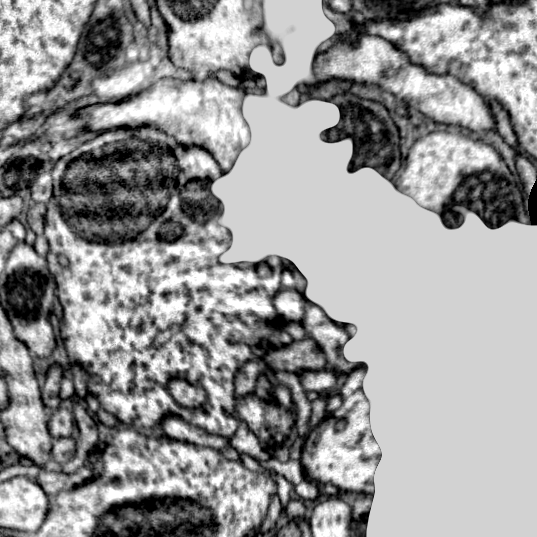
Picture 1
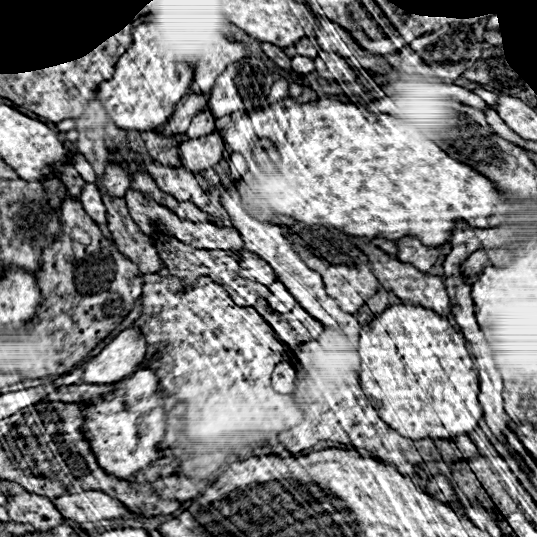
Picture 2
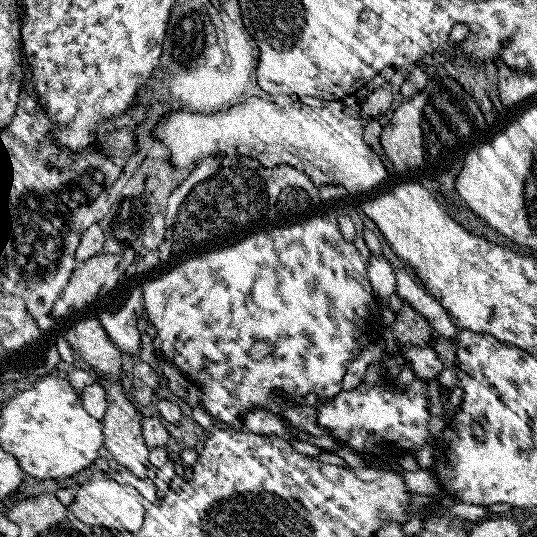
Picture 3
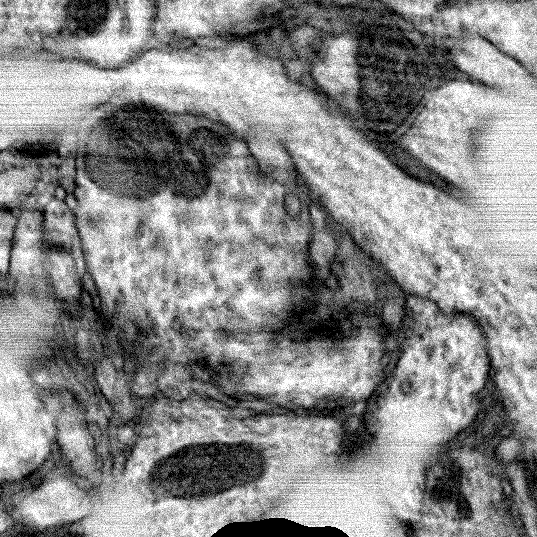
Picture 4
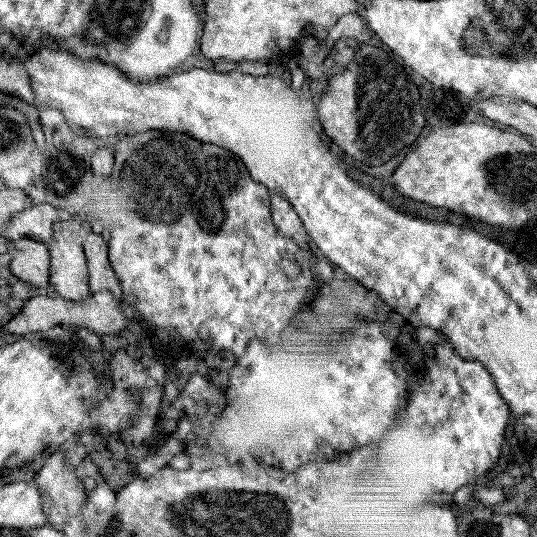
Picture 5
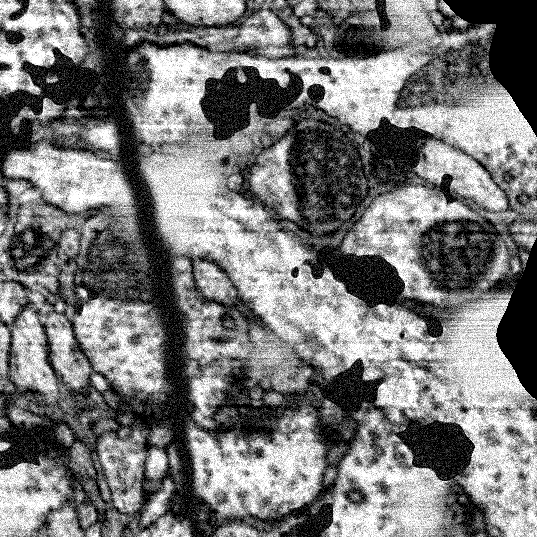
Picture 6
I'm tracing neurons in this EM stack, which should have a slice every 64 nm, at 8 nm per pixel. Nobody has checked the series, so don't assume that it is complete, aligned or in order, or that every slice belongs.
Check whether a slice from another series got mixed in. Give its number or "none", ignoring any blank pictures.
2

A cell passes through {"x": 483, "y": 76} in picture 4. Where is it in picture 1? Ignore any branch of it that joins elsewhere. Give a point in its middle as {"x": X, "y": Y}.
{"x": 373, "y": 61}

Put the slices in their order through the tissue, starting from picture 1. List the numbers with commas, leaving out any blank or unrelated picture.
1, 3, 4, 6, 5

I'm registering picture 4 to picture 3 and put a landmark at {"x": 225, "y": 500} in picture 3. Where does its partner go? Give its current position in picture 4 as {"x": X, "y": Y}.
{"x": 166, "y": 458}

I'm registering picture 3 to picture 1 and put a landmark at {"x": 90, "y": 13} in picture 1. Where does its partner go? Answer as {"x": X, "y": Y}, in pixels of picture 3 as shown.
{"x": 174, "y": 10}

